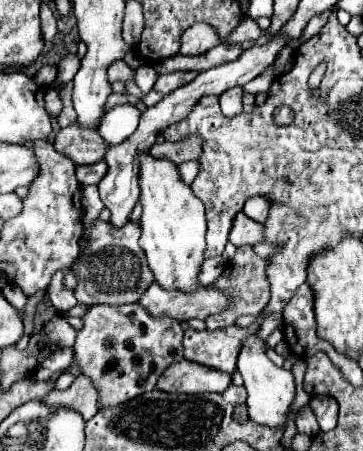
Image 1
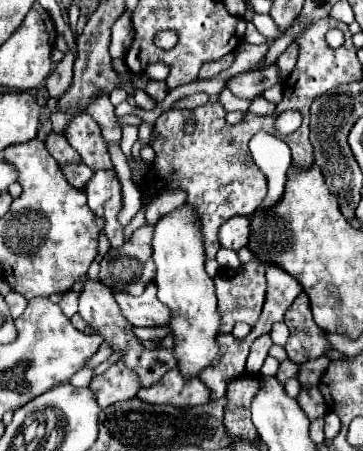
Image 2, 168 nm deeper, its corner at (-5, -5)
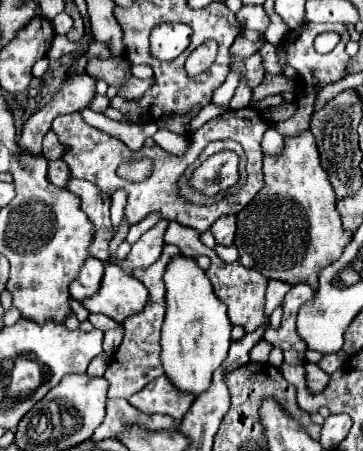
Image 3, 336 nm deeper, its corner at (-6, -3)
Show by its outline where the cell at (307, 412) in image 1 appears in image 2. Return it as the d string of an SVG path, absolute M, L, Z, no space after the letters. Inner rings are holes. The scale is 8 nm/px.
M314 387L314 389L310 389L310 391L300 391L298 403L300 403L300 407L306 411L306 415L308 415L310 421L324 417L324 413L328 411L326 401L324 401L322 393L318 391L318 387Z

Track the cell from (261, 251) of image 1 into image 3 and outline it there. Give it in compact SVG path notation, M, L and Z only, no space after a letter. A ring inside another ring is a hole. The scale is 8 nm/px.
M215 245L213 247L213 251L217 253L217 257L219 259L223 259L223 261L227 261L227 263L233 263L233 261L237 261L237 249L231 245L231 247L221 247L221 245Z

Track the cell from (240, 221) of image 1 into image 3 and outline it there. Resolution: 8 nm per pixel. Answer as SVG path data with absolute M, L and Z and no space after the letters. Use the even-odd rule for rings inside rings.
M233 215L219 217L219 221L215 221L215 225L211 225L211 233L219 245L233 245L235 217Z

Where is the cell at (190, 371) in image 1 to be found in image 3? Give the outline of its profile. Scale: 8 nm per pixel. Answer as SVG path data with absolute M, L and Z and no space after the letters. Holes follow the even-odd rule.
M161 375L159 379L151 381L145 389L141 389L139 393L135 393L133 397L127 399L135 409L143 411L143 413L163 413L173 417L175 421L181 421L183 415L187 413L187 409L193 403L191 395L181 395L171 381L167 381L165 375Z

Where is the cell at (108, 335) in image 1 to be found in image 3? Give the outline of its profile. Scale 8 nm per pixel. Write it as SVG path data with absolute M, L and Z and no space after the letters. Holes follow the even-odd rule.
M89 257L83 265L83 269L79 269L75 281L69 285L69 291L71 291L71 297L81 301L83 297L89 297L93 293L99 291L99 285L101 285L101 277L103 277L103 263Z

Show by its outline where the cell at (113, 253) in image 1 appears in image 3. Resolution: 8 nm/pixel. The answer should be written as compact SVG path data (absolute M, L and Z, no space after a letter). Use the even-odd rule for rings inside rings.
M161 219L155 227L151 227L129 251L127 259L119 263L119 267L123 271L131 271L135 267L149 267L151 263L155 263L161 255L161 249L163 249L163 235L165 235L165 229L167 229L169 221Z

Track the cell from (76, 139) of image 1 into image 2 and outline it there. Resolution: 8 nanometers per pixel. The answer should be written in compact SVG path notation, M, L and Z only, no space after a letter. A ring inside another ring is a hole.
M50 133L48 139L46 139L46 147L50 151L50 155L60 163L72 163L74 161L74 155L78 155L78 151L74 151L70 147L70 143L64 139L64 135L58 135L58 133Z

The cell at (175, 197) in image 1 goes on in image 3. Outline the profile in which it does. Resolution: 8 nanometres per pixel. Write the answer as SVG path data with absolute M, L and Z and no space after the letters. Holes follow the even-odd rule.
M177 255L165 271L167 313L161 331L161 363L165 377L181 391L193 397L205 393L215 369L225 361L231 345L231 323L227 307L213 293L205 271L191 257Z

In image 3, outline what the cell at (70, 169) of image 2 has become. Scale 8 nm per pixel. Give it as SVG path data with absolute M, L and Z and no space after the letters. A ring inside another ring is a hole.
M55 159L55 161L49 161L49 169L47 169L47 179L51 181L51 185L55 187L65 187L67 181L69 181L69 167L63 159Z

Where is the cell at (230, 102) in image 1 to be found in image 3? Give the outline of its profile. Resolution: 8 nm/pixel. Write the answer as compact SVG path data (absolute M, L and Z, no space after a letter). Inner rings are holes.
M255 53L251 57L245 59L245 65L247 65L247 79L249 79L249 85L251 87L257 87L261 81L263 81L263 65L261 65L261 55Z

